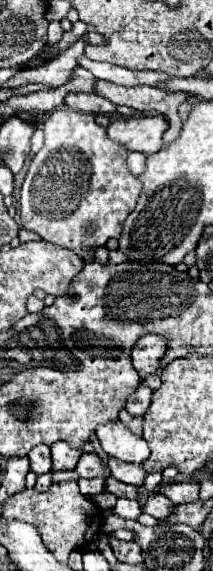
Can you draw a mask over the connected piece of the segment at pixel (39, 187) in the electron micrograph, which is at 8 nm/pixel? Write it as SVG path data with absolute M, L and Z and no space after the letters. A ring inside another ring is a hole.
M63 106L49 114L43 128L45 146L35 154L19 196L21 226L93 262L95 248L121 236L123 222L141 194L141 182L127 168L127 146L109 140L93 114Z

